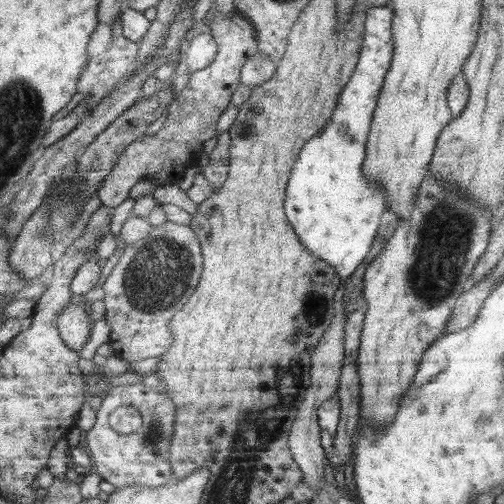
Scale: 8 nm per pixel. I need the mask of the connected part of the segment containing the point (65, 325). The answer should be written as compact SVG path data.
M70 301L69 308L60 316L60 323L58 323L64 341L79 353L86 348L93 334L94 323L89 305L74 305Z

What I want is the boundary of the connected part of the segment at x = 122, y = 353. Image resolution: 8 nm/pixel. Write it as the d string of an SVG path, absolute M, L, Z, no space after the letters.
M168 221L156 226L148 238L128 243L111 275L106 279L107 298L106 320L112 326L111 345L116 349L116 356L127 361L138 362L145 358L161 357L176 342L173 319L190 303L194 290L198 287L203 270L201 246L191 225Z

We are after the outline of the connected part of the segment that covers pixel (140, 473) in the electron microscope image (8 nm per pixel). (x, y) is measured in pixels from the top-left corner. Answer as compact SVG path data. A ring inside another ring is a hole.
M143 385L114 386L103 399L103 405L97 412L97 422L88 431L88 448L95 460L93 471L118 487L142 484L149 488L160 488L174 480L173 452L170 450L176 432L176 404L168 396L160 394L158 387ZM122 406L136 407L143 414L143 427L130 434L118 432L111 423L111 414Z

